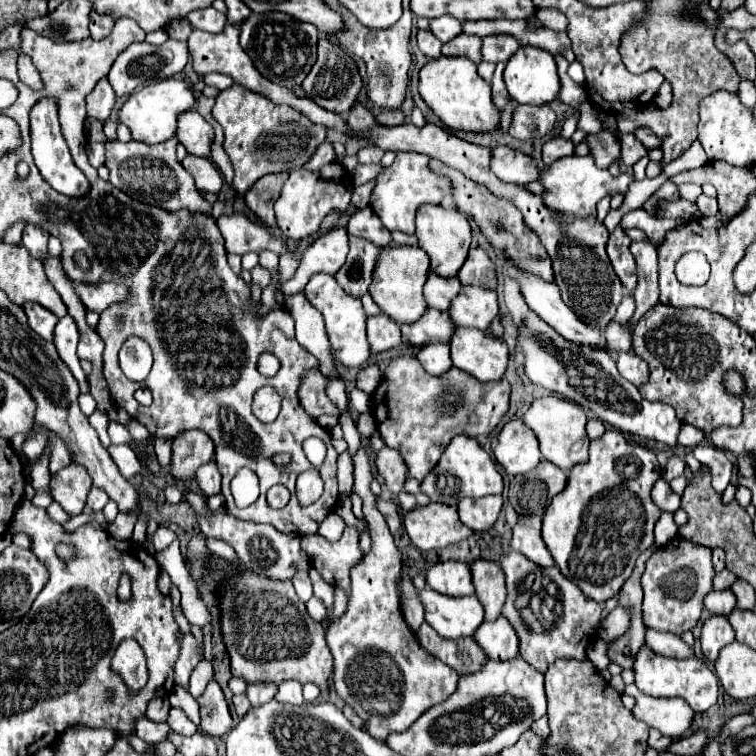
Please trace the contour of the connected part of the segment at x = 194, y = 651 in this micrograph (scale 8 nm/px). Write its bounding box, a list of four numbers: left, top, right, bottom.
[175,631,201,687]

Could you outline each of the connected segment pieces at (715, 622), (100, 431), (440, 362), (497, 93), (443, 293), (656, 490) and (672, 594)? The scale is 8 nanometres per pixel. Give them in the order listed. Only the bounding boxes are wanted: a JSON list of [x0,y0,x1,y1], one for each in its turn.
[[701,615,735,661],[88,409,111,449],[417,345,453,377],[491,63,510,113],[425,273,461,311],[653,479,681,511],[641,537,713,635]]

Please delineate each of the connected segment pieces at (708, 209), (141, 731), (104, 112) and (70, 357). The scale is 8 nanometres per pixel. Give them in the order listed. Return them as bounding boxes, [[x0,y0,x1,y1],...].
[[697,193,719,215],[135,715,170,744],[87,79,115,123],[55,315,89,393]]

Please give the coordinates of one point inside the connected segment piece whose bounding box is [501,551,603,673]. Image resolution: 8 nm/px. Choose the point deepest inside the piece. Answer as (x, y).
(569, 619)

